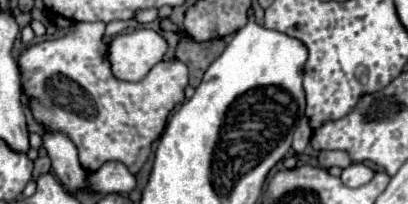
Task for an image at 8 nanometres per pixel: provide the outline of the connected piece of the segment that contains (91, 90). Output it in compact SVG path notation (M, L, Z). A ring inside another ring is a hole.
M74 21L64 37L26 47L18 55L22 91L28 95L38 123L72 139L86 171L96 171L106 161L120 161L130 173L138 173L152 143L162 135L170 111L184 101L188 69L178 59L162 61L138 83L120 81L112 75L106 55L104 27L104 23Z

